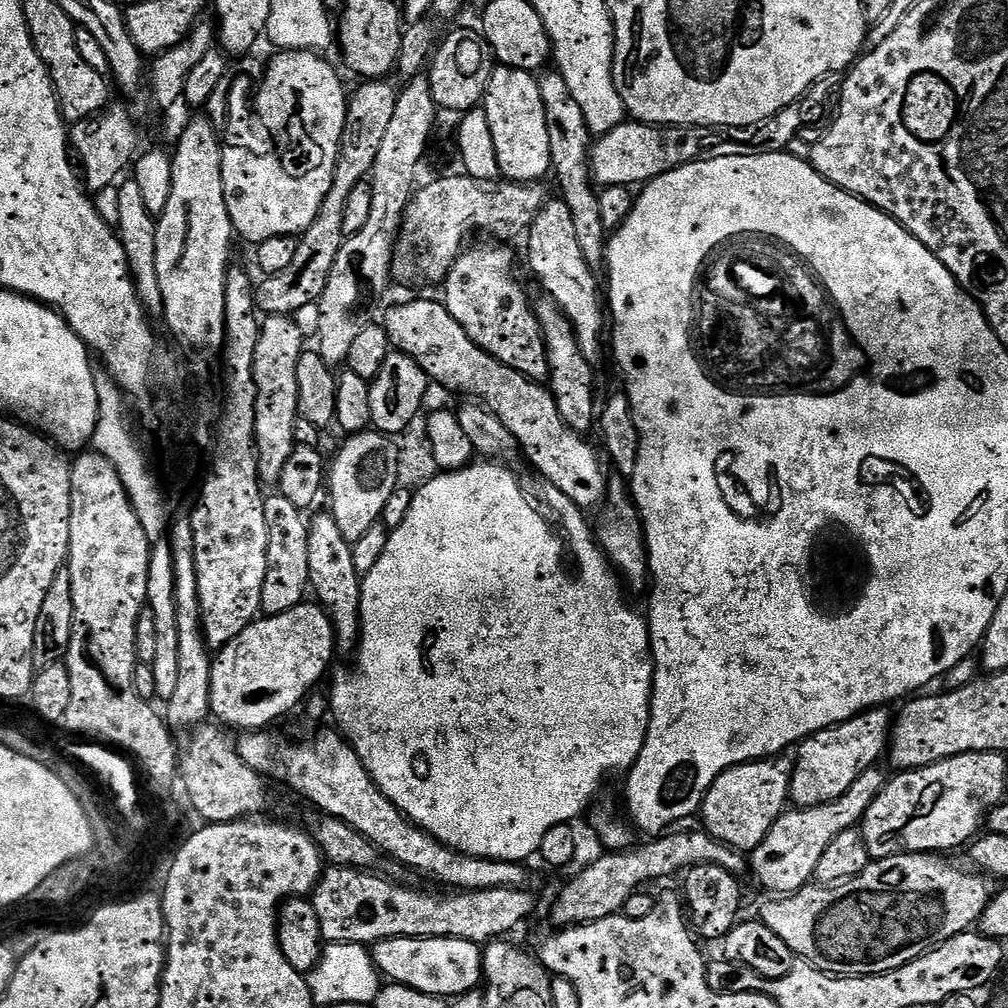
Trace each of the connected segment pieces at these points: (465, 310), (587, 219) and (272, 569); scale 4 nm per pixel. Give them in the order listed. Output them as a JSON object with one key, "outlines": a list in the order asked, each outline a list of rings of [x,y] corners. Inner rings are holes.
{"outlines":[[[[488,242],[492,244],[472,244],[469,243],[459,258],[454,262],[454,266],[448,271],[448,277],[442,281],[444,296],[442,302],[450,314],[454,314],[454,322],[470,334],[470,338],[486,354],[498,358],[510,370],[518,370],[526,378],[530,378],[535,384],[544,384],[549,379],[548,371],[548,347],[544,341],[544,335],[540,329],[540,323],[534,311],[533,301],[528,301],[528,296],[524,293],[524,288],[520,285],[520,280],[516,277],[516,256],[511,252],[509,245],[504,242]]],[[[558,70],[551,71],[545,71],[539,82],[542,106],[546,110],[546,131],[550,134],[552,172],[560,187],[559,199],[570,206],[570,214],[574,217],[574,231],[578,233],[578,246],[582,246],[582,258],[586,258],[592,269],[600,270],[605,267],[608,258],[610,229],[602,222],[598,188],[592,178],[594,137],[590,126],[586,126],[586,114],[582,114],[582,109],[578,107],[566,78],[562,78]]],[[[279,494],[269,495],[264,501],[266,522],[270,530],[268,543],[268,569],[266,582],[262,586],[261,613],[265,617],[286,614],[294,606],[305,603],[309,595],[312,579],[310,578],[310,523],[309,517],[290,498]]]]}

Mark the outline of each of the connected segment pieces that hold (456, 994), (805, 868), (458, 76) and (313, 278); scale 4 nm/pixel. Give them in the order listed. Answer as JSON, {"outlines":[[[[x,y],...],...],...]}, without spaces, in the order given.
{"outlines":[[[[399,936],[380,940],[371,953],[381,977],[422,990],[422,994],[459,998],[479,989],[482,984],[484,954],[481,945],[469,940],[453,936]]],[[[876,766],[866,769],[856,779],[854,786],[842,794],[842,798],[813,808],[786,810],[778,822],[770,826],[770,834],[766,834],[766,838],[762,838],[762,842],[750,853],[750,872],[752,868],[753,878],[766,891],[772,892],[768,894],[791,894],[800,888],[809,887],[826,846],[830,846],[830,842],[834,842],[842,830],[857,827],[864,819],[866,810],[870,810],[870,802],[874,802],[874,798],[878,798],[884,789],[886,776],[878,769]]],[[[460,28],[439,41],[438,47],[430,61],[426,75],[430,80],[433,100],[439,109],[463,114],[477,107],[487,92],[489,78],[498,66],[492,55],[492,48],[484,37],[483,31],[472,28]]],[[[391,79],[364,80],[361,88],[351,93],[348,101],[348,113],[344,123],[344,133],[340,139],[340,157],[336,163],[334,182],[330,194],[326,196],[314,222],[299,237],[300,249],[298,258],[282,274],[261,279],[256,288],[256,307],[264,316],[295,317],[302,306],[310,306],[321,298],[326,284],[330,280],[330,272],[338,258],[340,247],[345,242],[344,219],[346,218],[346,202],[350,202],[350,194],[354,186],[365,183],[369,179],[378,150],[385,139],[386,130],[393,121],[395,104],[399,91],[391,84]]]]}

